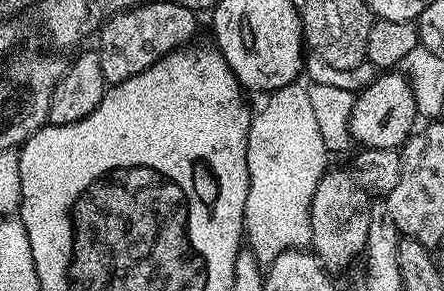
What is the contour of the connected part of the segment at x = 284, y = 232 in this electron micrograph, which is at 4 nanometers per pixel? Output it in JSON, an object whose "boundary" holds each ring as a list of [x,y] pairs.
{"boundary":[[[302,83],[286,85],[282,89],[275,89],[265,101],[266,106],[251,116],[250,130],[246,136],[248,199],[244,207],[244,241],[262,267],[270,266],[276,255],[284,251],[306,249],[310,245],[312,195],[328,165],[328,152],[315,120],[315,112],[312,111],[311,100],[308,99],[307,86]]]}

